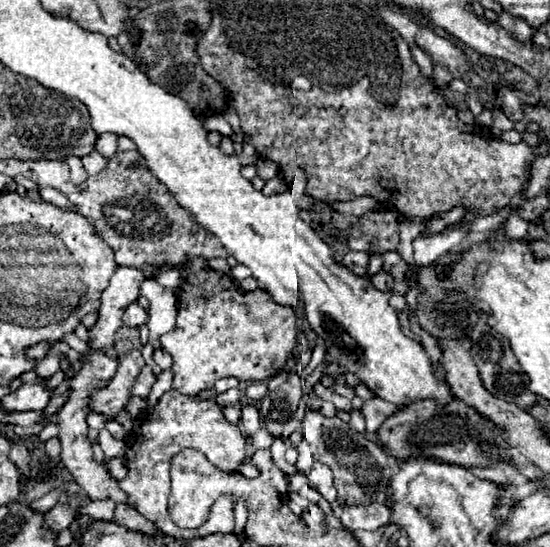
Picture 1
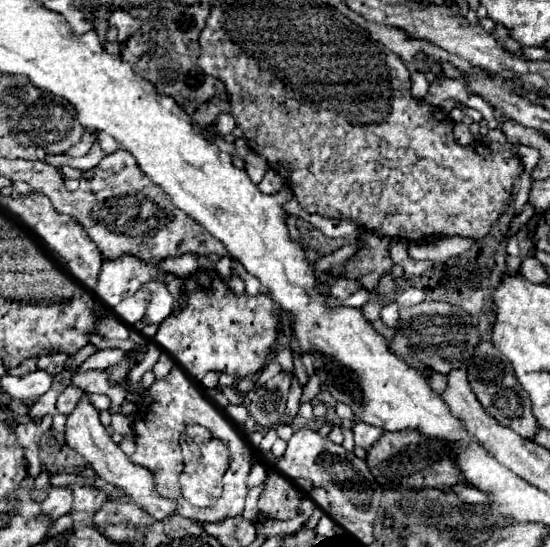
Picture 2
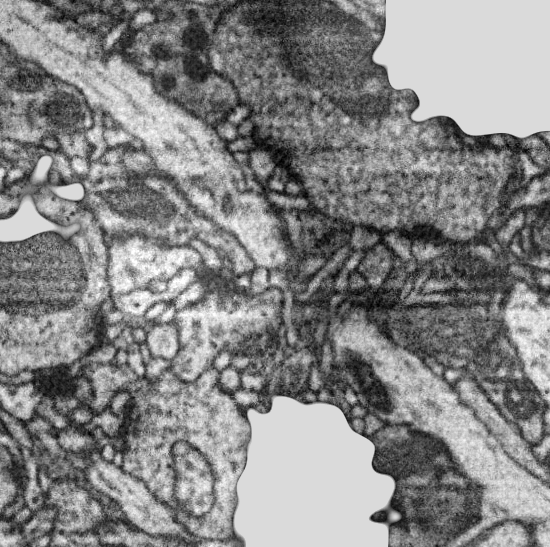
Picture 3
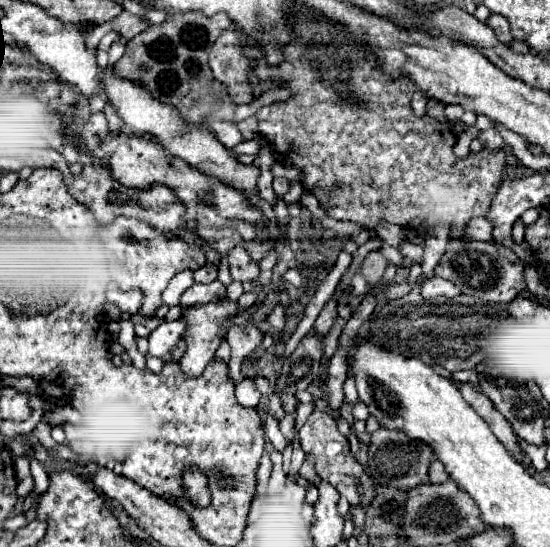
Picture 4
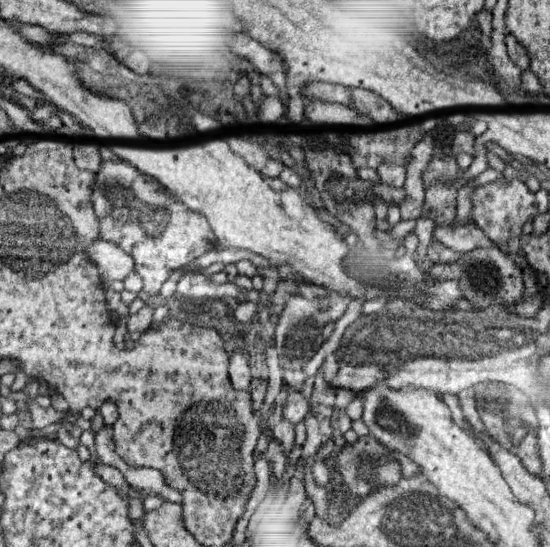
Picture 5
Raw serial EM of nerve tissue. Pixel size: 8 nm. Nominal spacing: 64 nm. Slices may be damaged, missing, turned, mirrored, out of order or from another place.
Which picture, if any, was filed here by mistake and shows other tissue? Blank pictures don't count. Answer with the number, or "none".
none

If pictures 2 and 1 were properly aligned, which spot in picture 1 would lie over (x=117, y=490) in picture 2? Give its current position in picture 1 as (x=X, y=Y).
(x=109, y=513)

